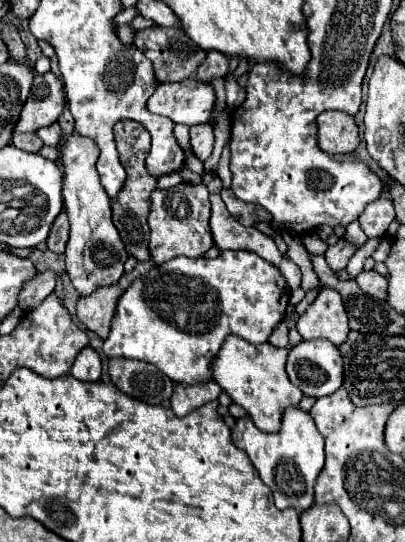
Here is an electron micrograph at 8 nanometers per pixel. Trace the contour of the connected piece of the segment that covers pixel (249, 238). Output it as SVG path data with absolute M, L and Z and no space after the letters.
M211 195L211 235L215 241L215 247L219 249L249 249L263 257L265 261L279 267L283 255L279 253L275 241L263 233L259 233L255 227L245 227L237 223L223 199L219 195Z

